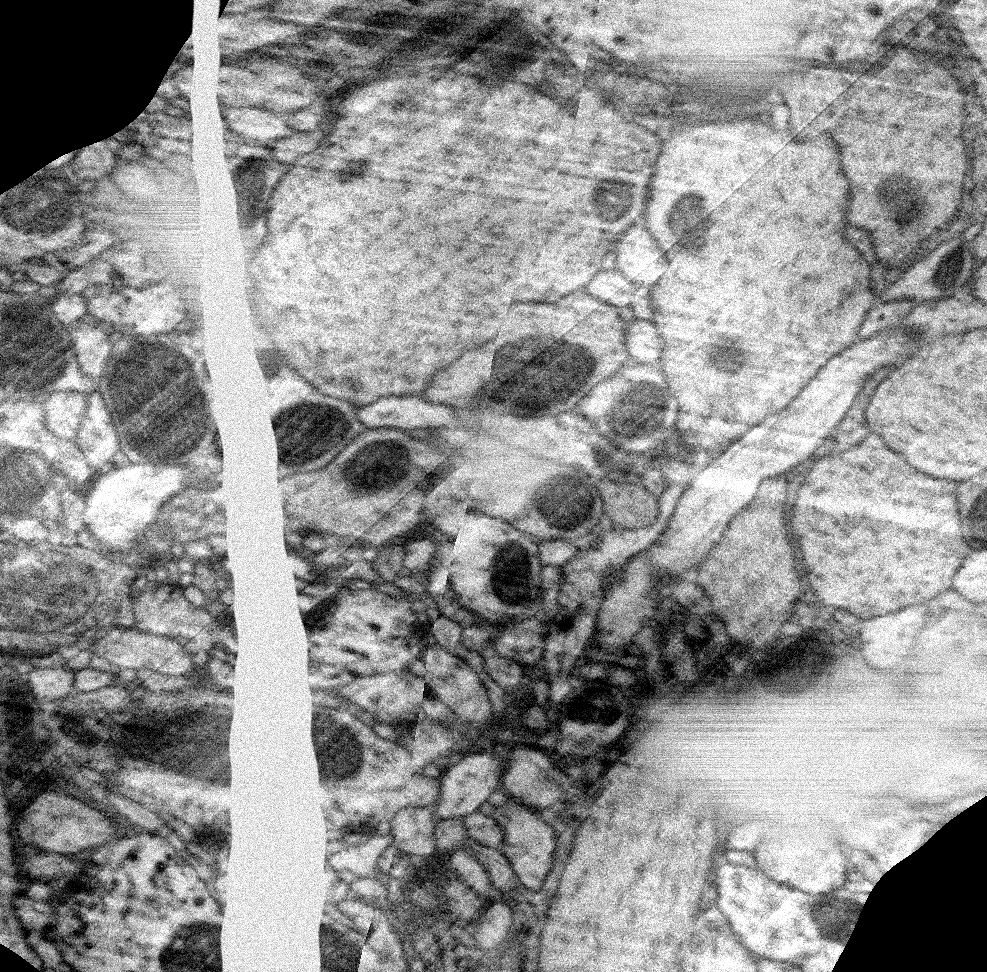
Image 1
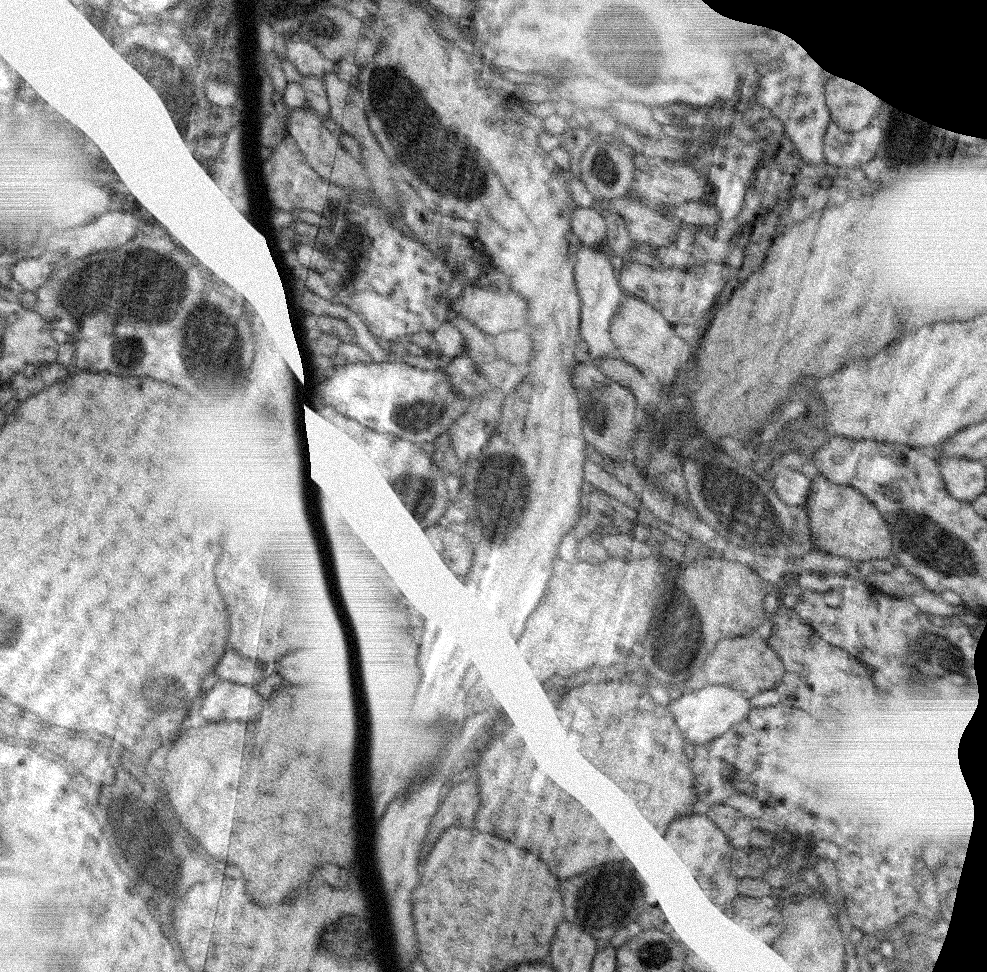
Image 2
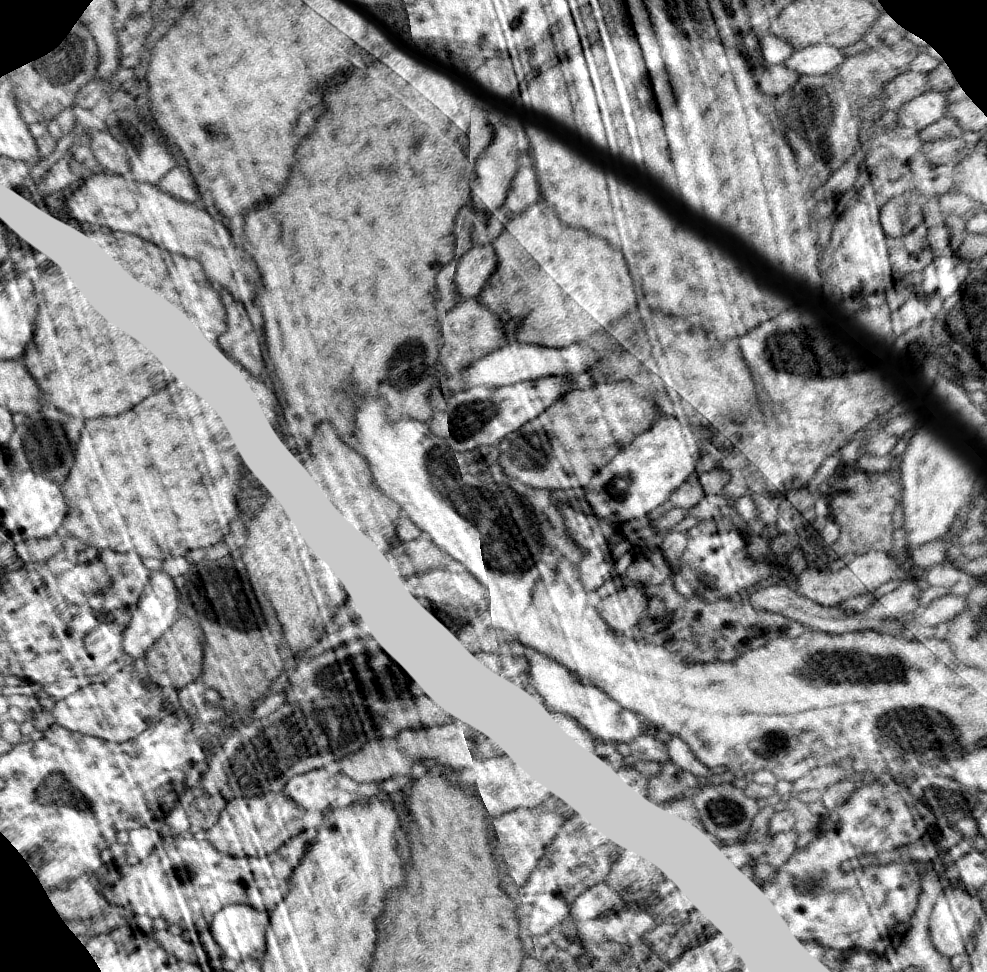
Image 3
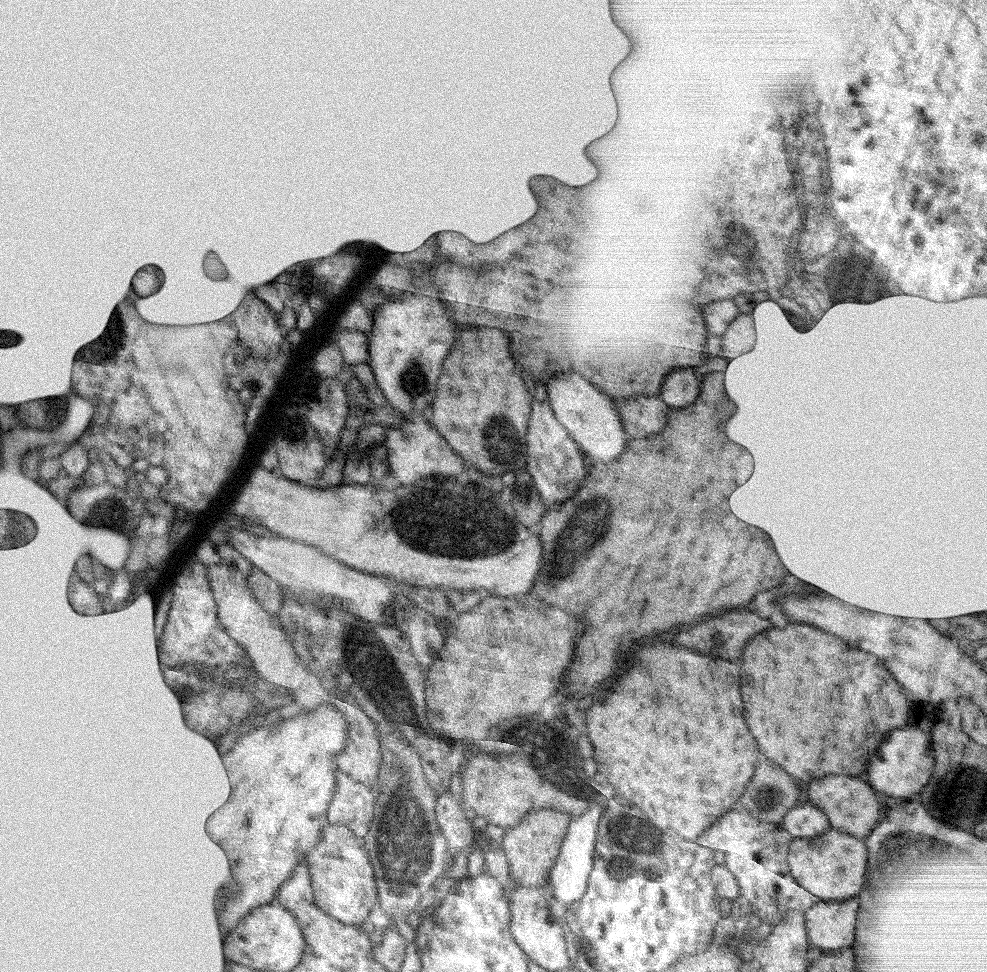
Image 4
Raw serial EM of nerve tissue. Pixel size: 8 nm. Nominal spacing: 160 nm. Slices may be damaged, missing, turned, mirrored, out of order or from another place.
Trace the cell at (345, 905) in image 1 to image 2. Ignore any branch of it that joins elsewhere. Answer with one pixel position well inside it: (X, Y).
(633, 115)

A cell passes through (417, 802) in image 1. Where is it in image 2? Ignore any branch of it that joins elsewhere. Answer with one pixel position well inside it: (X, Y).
(588, 223)

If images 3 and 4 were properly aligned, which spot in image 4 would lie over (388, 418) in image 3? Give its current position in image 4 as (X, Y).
(570, 549)

